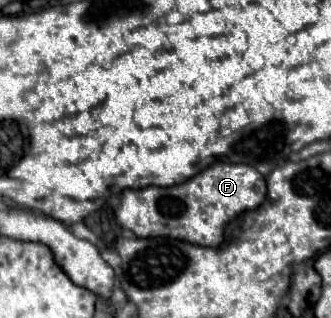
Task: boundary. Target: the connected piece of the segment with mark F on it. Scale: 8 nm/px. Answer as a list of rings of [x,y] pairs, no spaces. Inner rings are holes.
[[[214,162],[184,184],[158,188],[148,186],[142,190],[124,190],[120,206],[114,210],[116,224],[132,230],[138,238],[168,236],[186,240],[198,246],[218,246],[222,242],[224,226],[228,220],[244,210],[254,210],[266,196],[264,176],[248,164]]]

